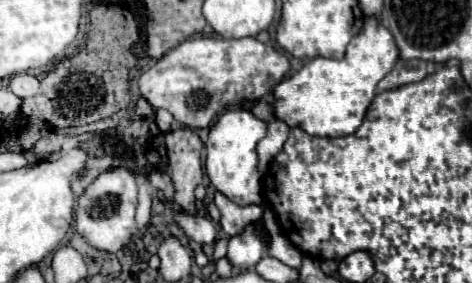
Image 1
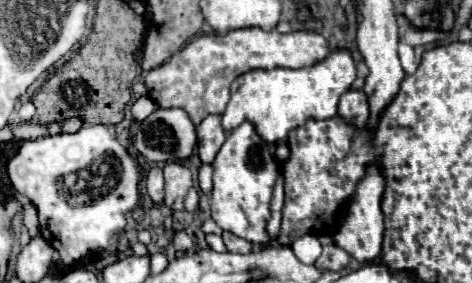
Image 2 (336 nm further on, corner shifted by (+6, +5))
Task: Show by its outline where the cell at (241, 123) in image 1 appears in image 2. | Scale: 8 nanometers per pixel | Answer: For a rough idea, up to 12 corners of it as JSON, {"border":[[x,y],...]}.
{"border":[[250,122],[216,160],[211,217],[268,246],[278,164]]}

